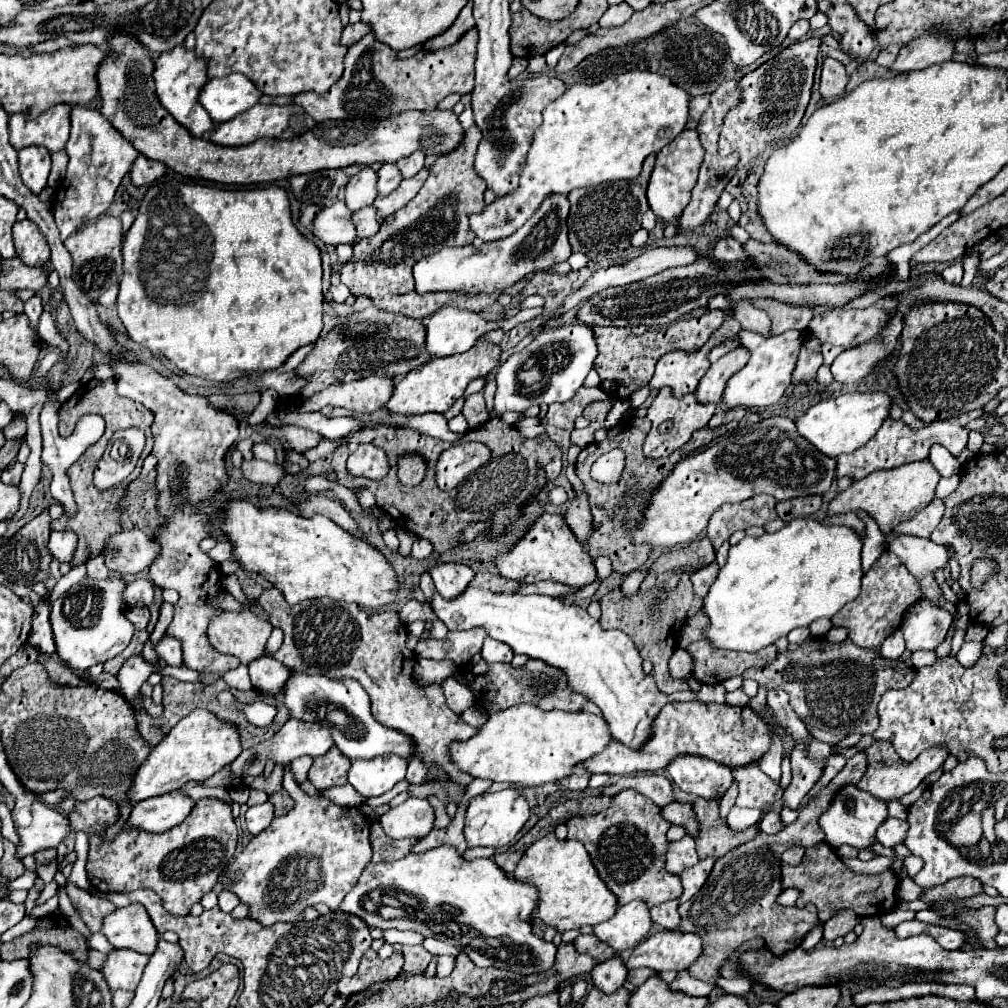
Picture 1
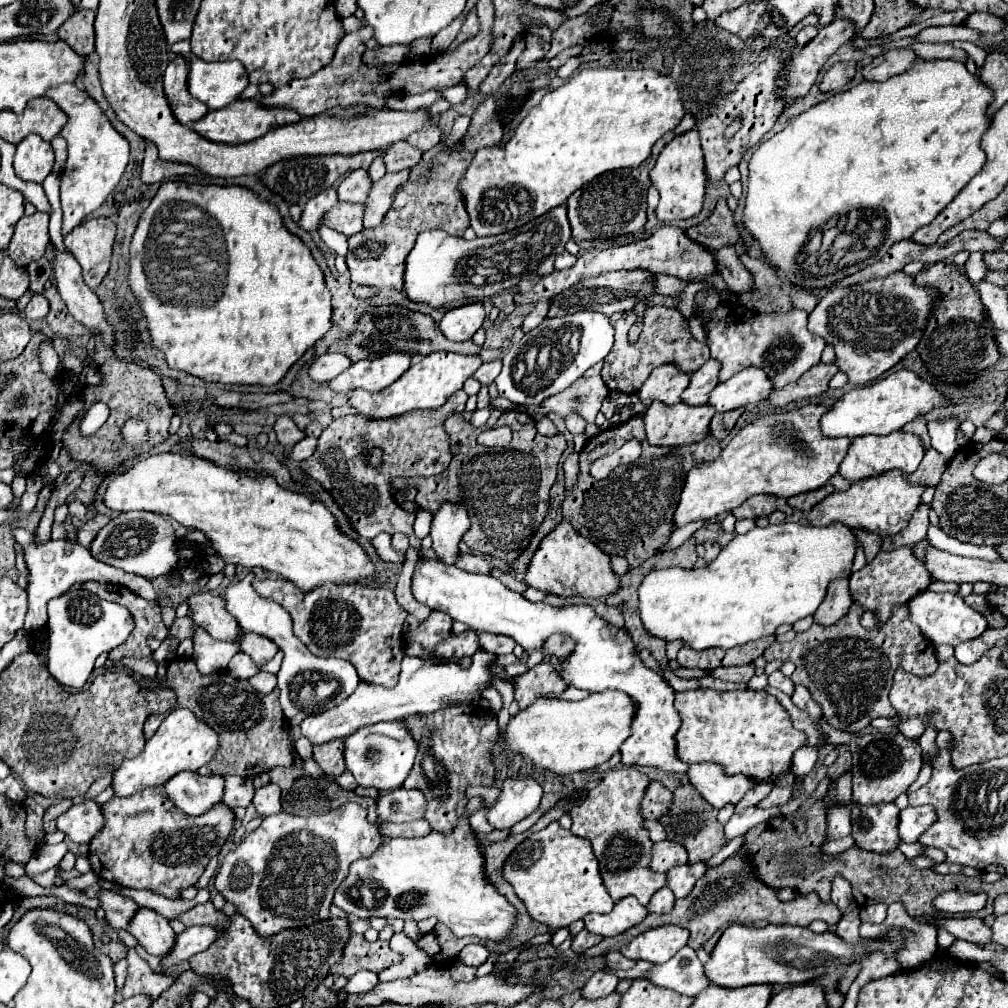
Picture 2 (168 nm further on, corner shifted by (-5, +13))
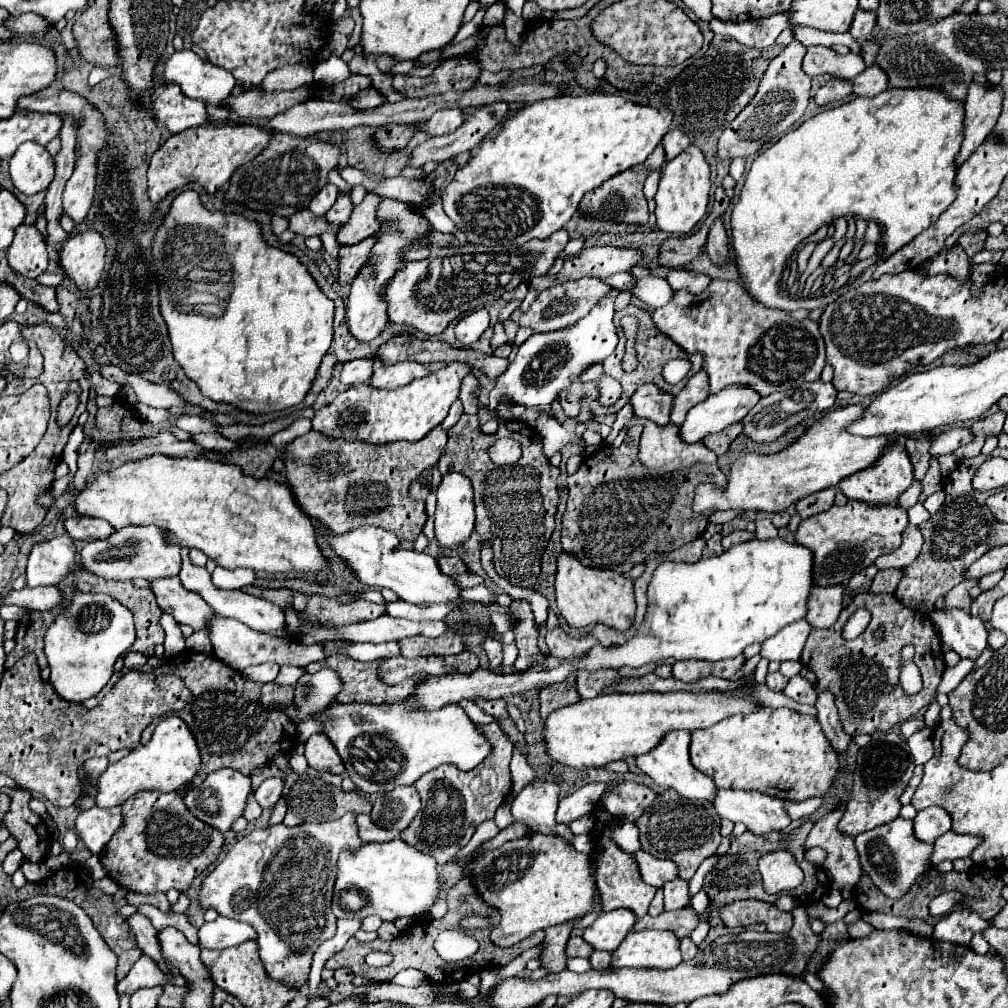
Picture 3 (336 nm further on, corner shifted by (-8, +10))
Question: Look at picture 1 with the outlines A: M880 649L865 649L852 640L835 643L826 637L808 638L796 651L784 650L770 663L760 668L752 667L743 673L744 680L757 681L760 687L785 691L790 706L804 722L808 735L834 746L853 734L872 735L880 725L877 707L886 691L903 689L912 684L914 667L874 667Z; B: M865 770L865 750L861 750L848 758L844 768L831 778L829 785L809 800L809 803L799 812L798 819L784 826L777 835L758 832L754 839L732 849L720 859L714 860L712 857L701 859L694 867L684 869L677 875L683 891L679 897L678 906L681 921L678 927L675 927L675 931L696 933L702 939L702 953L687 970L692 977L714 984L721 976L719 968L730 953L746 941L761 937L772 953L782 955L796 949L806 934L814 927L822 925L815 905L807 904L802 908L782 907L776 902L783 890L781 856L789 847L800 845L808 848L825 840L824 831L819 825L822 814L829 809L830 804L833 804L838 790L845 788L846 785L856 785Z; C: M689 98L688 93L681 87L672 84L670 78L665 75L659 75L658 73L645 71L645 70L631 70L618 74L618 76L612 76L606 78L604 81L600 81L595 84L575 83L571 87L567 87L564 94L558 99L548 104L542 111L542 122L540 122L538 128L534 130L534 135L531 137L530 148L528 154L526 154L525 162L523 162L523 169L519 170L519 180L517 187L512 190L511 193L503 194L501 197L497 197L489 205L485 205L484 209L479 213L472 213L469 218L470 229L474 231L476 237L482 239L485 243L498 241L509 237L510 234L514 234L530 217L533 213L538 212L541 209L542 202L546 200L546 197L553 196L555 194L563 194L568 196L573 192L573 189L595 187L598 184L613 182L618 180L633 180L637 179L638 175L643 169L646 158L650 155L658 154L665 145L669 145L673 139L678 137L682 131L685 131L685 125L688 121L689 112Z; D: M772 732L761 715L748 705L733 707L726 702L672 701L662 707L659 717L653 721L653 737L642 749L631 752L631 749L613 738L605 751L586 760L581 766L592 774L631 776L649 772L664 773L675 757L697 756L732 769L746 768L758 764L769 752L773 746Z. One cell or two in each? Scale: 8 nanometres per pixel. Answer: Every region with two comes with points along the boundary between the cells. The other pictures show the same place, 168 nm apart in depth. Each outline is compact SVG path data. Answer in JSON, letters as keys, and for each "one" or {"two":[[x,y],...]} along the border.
{"A":"one","B":{"two":[[715,860],[702,886],[687,900],[679,904]]},"C":"one","D":"one"}

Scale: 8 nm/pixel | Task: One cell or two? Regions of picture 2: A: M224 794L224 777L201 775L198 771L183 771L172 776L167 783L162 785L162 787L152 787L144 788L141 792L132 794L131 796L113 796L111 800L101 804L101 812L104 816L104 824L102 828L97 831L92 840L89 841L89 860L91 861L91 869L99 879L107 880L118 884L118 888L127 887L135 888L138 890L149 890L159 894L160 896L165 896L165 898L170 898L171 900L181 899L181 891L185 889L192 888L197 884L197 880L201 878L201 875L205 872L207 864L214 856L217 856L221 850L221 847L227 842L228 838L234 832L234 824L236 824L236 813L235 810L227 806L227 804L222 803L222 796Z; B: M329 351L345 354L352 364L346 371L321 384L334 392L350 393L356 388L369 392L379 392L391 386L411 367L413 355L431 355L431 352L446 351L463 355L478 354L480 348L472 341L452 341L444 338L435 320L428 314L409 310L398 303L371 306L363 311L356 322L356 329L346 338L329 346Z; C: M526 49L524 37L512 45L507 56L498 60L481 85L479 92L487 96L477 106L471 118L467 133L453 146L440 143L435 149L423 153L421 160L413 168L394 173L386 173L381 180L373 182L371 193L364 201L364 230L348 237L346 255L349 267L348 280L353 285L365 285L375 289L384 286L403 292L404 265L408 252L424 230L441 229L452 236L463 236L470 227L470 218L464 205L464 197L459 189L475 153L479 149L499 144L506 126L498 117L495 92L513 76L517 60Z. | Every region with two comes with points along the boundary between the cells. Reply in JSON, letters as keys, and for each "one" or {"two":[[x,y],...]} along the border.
{"A":{"two":[[162,787],[166,797],[189,815],[198,815],[217,802],[221,803]]},"B":{"two":[[410,355],[403,351],[388,352],[374,359],[359,359],[352,363]]},"C":{"two":[[410,169],[408,178],[395,192],[394,200],[382,220],[378,224],[364,229]]}}

